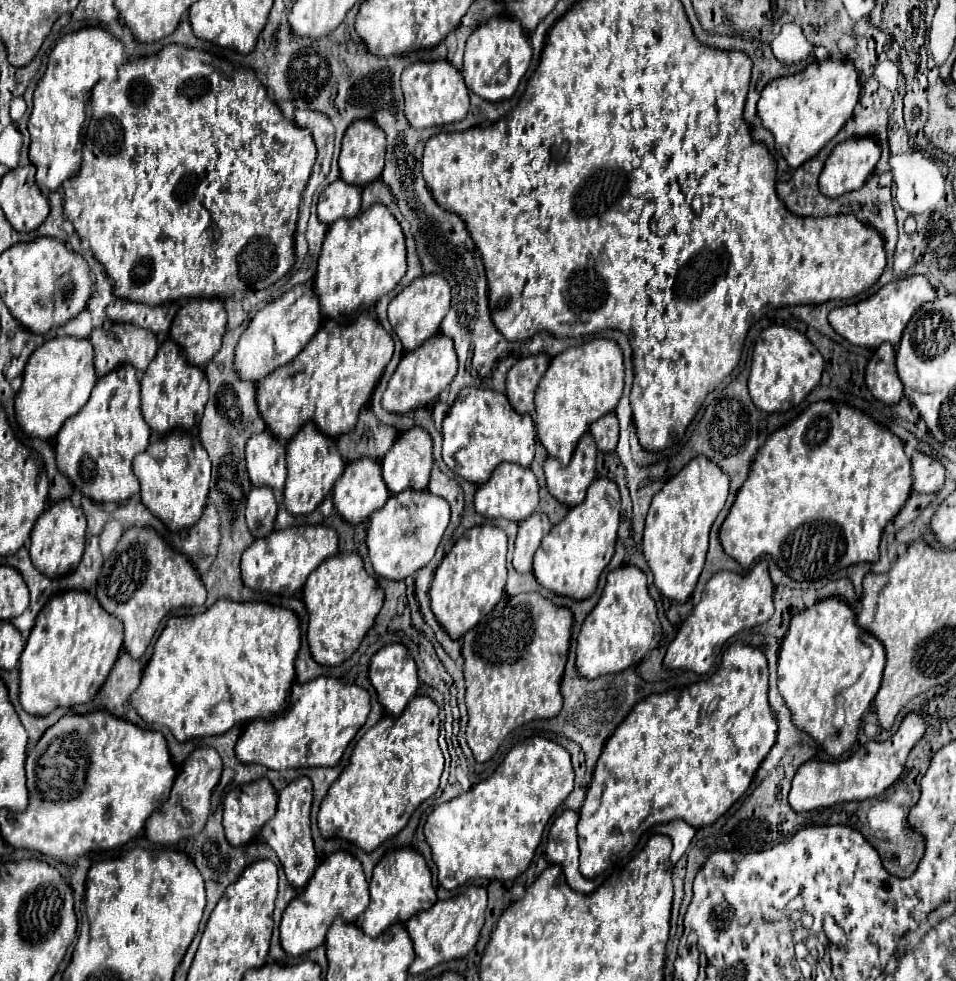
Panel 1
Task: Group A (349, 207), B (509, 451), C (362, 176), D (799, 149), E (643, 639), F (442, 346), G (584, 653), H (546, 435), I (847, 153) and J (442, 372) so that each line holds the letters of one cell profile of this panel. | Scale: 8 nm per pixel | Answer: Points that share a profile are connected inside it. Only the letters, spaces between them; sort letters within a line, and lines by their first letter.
A
B
C
D
E G
F J
H
I

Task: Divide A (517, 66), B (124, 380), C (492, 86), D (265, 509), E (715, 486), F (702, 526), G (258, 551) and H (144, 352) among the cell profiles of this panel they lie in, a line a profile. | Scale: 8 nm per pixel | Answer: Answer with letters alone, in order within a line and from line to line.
A C
B
D
E F
G
H

